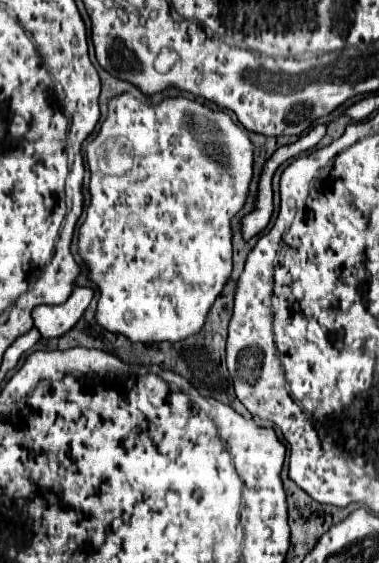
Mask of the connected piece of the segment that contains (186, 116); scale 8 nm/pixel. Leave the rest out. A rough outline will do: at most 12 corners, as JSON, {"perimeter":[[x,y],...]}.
{"perimeter":[[125,93],[87,145],[97,323],[197,333],[253,145]]}

